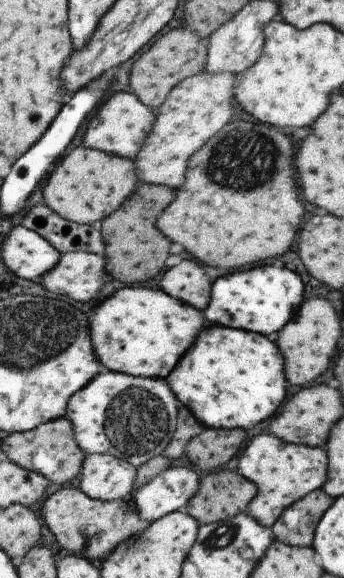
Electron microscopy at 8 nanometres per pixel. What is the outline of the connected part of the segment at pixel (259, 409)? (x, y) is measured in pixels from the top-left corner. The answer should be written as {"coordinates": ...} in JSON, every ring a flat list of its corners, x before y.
{"coordinates":[[221,325,206,326,195,340,195,346,191,346,191,350,183,355,179,366,173,369,173,374,169,374,166,380,171,382,179,402,189,408,205,428,212,429,246,429,269,420,285,398,285,387,288,385,283,376,283,358,274,342,251,331]]}

